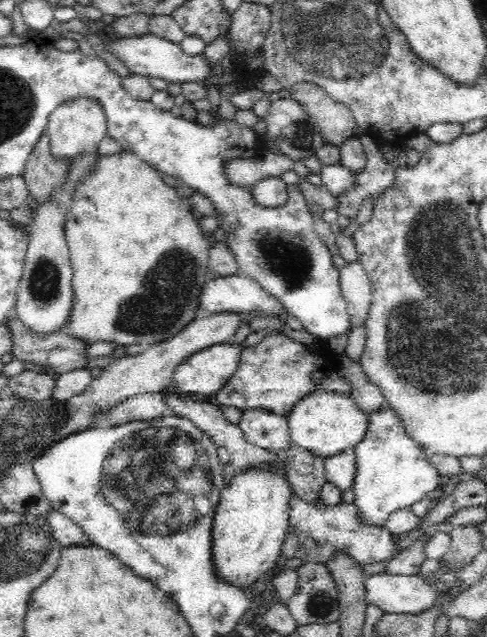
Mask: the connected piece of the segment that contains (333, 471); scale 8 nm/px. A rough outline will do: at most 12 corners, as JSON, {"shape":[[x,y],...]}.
{"shape":[[354,447],[324,457],[326,480],[342,492],[353,486]]}

